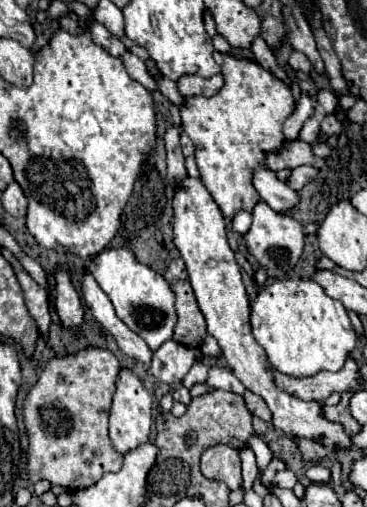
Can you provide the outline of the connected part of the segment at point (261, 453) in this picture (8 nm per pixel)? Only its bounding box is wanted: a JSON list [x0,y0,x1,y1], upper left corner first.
[251,436,273,482]

